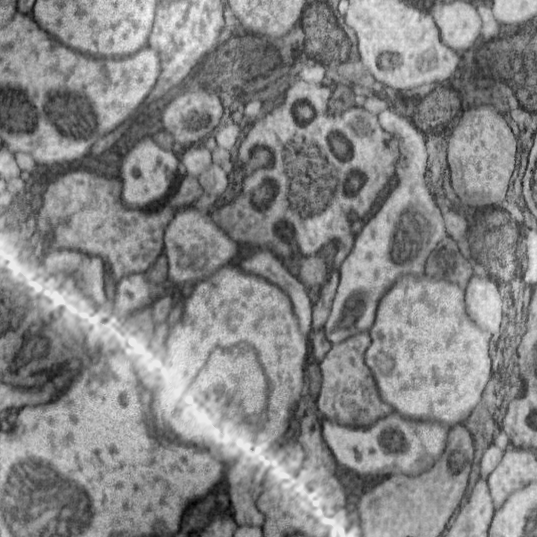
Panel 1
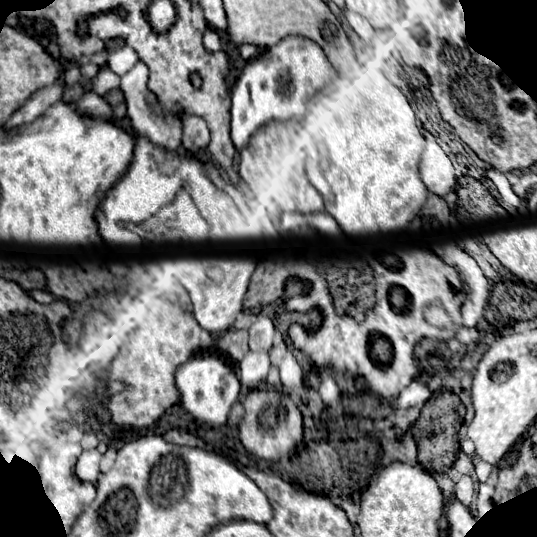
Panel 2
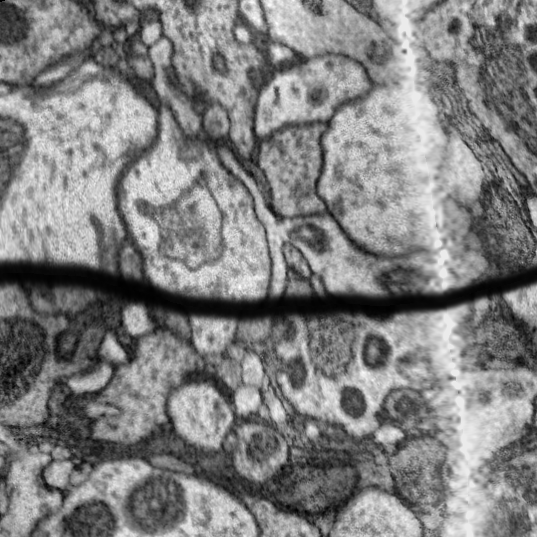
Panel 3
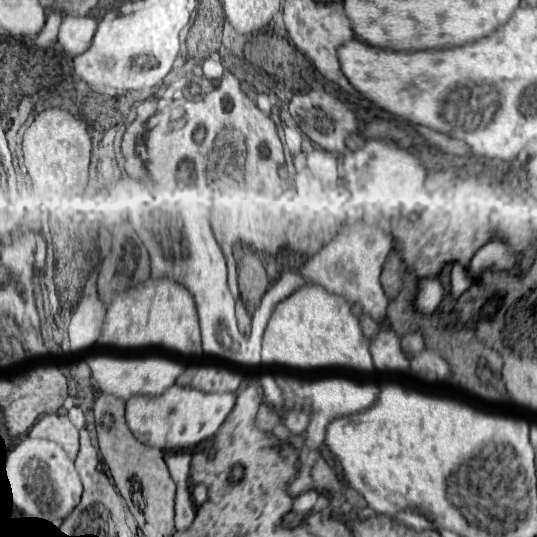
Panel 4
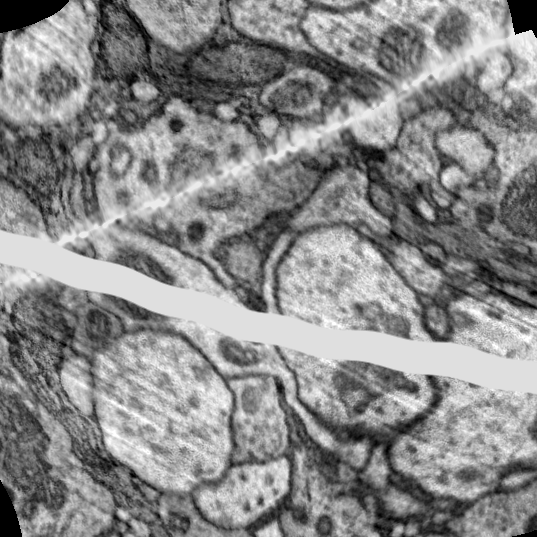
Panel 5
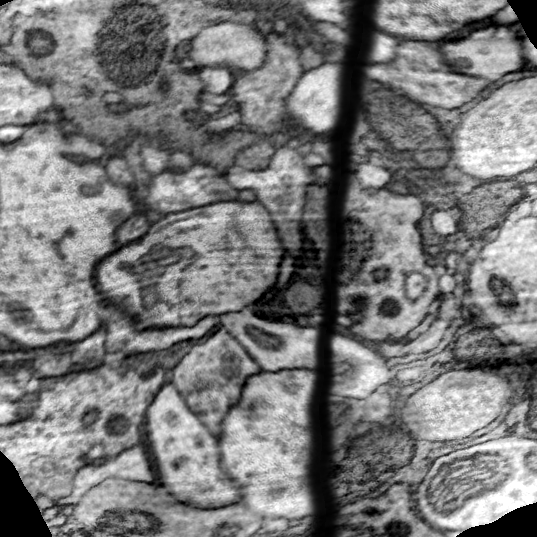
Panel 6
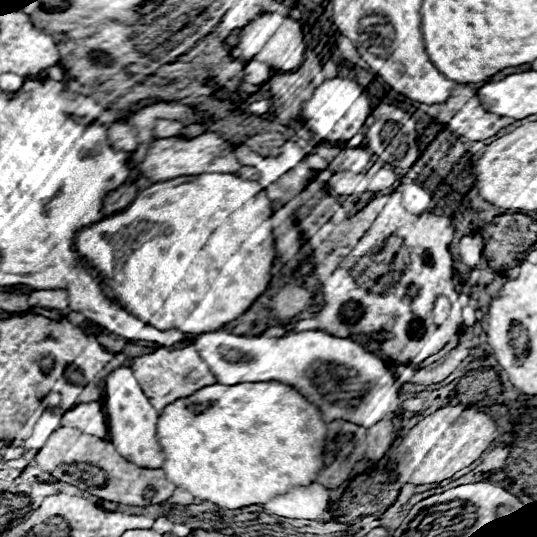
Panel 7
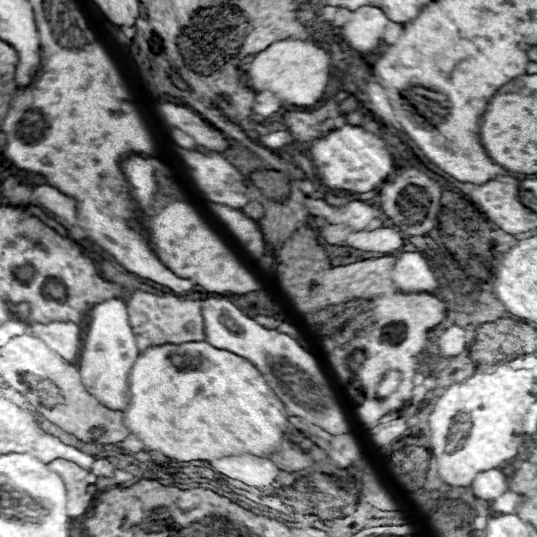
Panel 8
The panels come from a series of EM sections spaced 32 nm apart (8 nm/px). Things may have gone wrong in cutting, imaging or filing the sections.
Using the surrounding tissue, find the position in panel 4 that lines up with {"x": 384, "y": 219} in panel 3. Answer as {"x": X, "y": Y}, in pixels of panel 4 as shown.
{"x": 165, "y": 327}

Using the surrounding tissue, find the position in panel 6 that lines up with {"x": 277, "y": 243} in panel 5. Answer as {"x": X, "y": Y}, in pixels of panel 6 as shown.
{"x": 290, "y": 264}

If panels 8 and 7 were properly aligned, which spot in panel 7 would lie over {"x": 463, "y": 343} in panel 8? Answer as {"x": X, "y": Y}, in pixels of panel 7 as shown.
{"x": 479, "y": 252}

